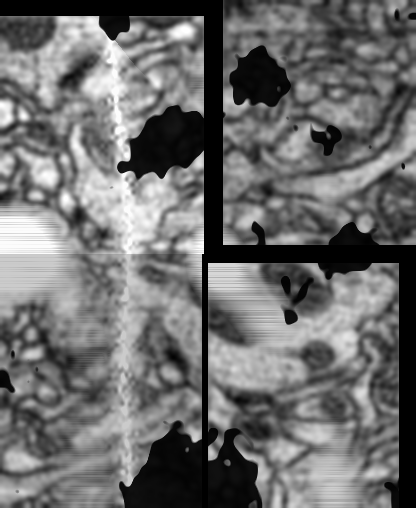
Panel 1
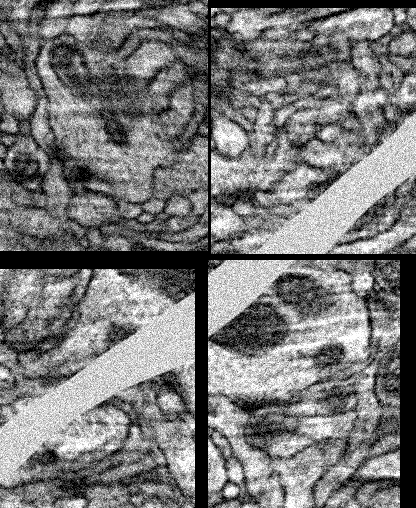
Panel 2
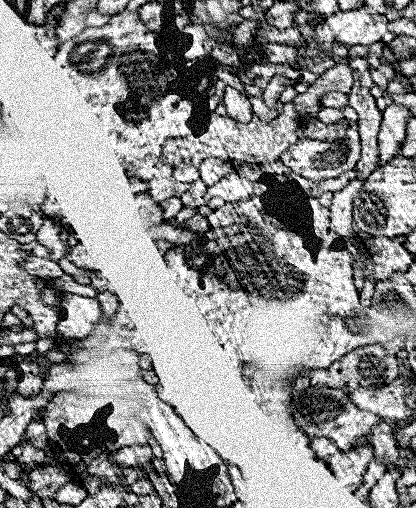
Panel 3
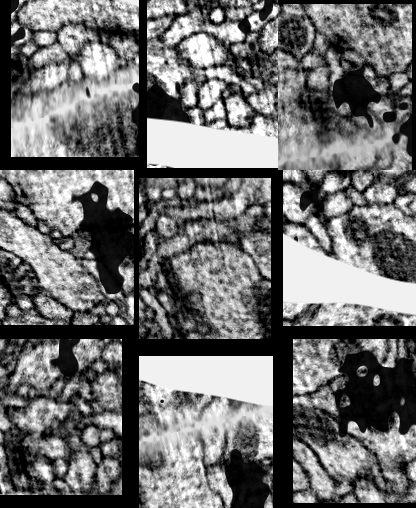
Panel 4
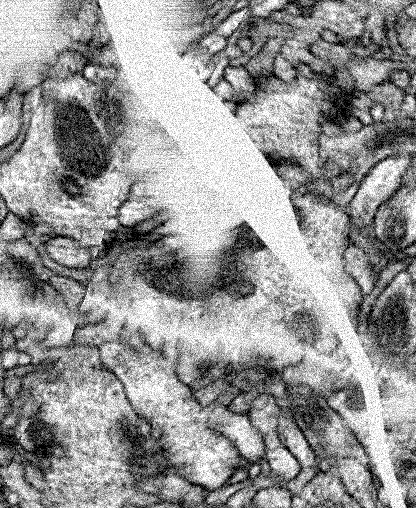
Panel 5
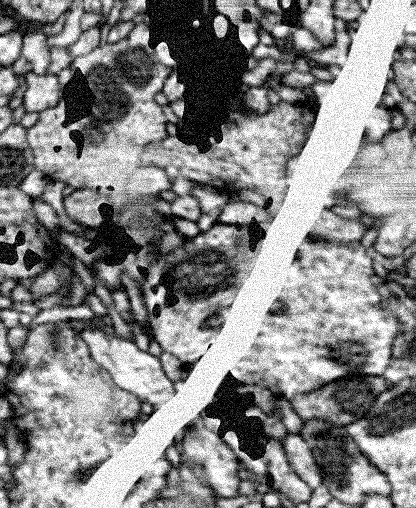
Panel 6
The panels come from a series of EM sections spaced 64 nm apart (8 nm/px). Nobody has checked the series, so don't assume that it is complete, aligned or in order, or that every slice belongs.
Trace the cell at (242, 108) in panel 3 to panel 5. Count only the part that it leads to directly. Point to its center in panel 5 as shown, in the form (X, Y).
(241, 80)

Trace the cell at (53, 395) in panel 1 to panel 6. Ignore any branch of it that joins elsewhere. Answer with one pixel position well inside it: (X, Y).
(17, 336)

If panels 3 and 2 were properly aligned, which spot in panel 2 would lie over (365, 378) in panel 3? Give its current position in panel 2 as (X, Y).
(323, 406)

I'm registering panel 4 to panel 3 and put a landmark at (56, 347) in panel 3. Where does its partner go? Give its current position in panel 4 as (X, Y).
(194, 195)

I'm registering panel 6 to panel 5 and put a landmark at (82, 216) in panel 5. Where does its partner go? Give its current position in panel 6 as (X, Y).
(104, 162)

